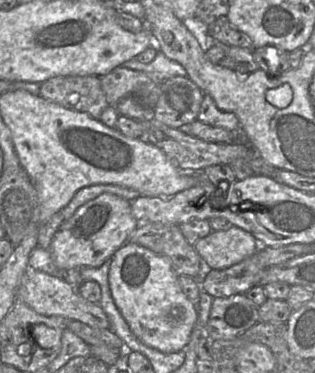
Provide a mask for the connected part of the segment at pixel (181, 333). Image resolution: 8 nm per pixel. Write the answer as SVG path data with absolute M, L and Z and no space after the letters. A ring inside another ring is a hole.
M126 242L110 259L112 298L133 334L145 345L164 353L185 349L198 321L196 305L184 294L171 260L132 242Z

